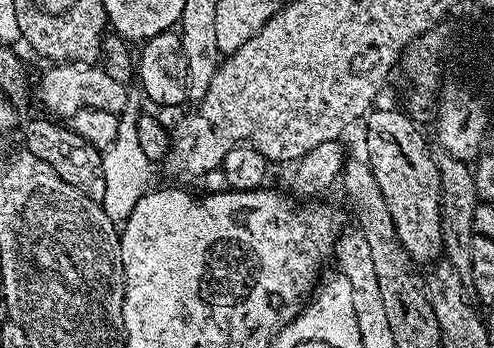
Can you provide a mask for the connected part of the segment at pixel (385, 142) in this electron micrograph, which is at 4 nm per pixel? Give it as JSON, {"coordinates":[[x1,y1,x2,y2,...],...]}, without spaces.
{"coordinates":[[377,107,364,118,365,149,369,168,387,199,391,223,399,235,399,243,415,263,436,262,443,253,443,227,441,226,441,184,437,170,437,157,429,150,421,129,408,117,408,112]]}

